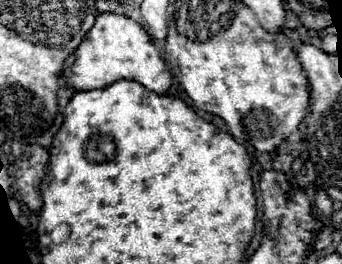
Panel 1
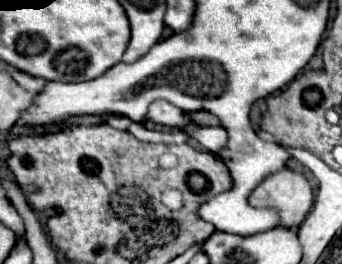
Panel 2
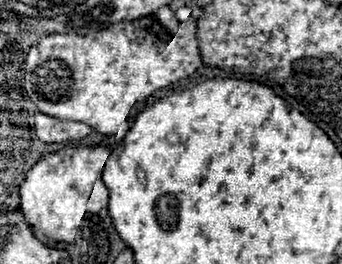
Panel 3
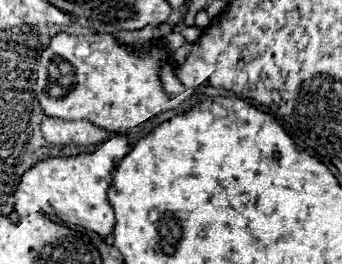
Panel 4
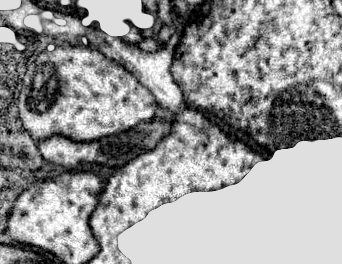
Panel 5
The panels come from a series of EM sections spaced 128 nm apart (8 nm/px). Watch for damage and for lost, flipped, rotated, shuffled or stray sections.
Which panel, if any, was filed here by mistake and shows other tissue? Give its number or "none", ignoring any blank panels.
2

